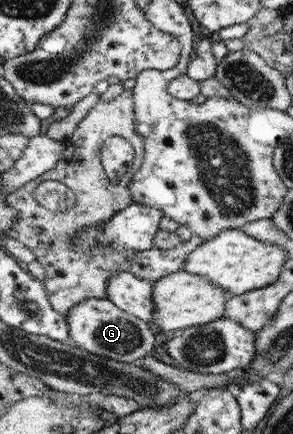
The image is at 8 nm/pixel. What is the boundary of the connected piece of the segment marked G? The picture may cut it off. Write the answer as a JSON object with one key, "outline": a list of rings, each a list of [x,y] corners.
{"outline":[[[91,298],[88,301],[83,301],[68,315],[65,318],[71,341],[87,352],[119,362],[134,363],[153,348],[155,336],[153,336],[151,328],[147,326],[147,322],[136,318],[134,314],[117,308],[113,302],[106,298]]]}

